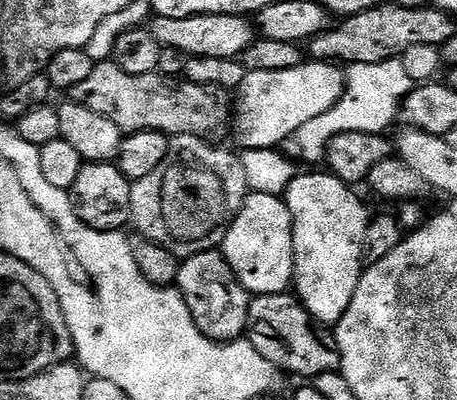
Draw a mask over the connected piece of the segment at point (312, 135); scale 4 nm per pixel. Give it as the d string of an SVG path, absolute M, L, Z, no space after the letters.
M399 59L386 62L351 64L346 71L343 94L337 104L326 114L302 125L294 136L300 145L301 160L312 165L323 164L332 138L342 131L368 131L383 134L401 112L403 100L413 91L411 77Z

